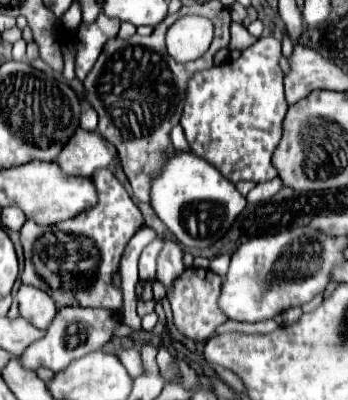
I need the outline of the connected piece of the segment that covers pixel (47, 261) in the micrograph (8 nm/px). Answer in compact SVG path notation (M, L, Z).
M97 169L91 181L97 189L95 207L57 225L41 227L29 219L21 227L21 245L27 257L25 275L21 279L49 293L59 307L105 307L117 313L123 305L123 295L111 277L119 269L125 245L141 229L143 215L111 169Z

